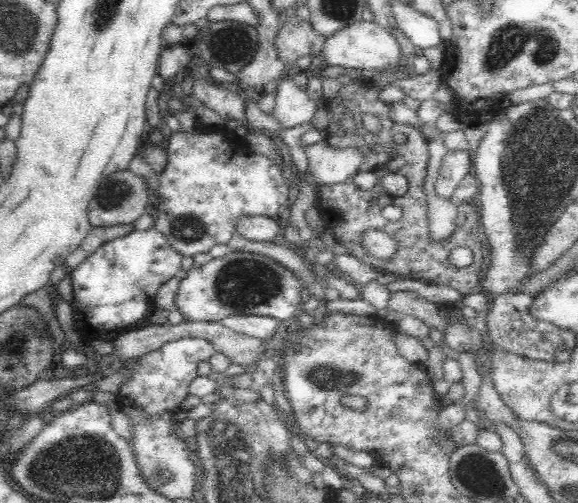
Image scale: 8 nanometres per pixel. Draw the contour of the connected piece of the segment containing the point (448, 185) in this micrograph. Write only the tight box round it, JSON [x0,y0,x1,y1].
[435,149,473,200]

